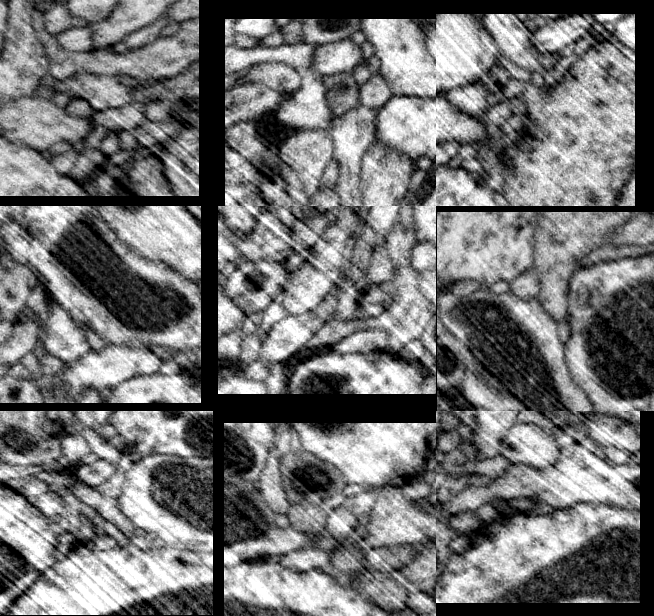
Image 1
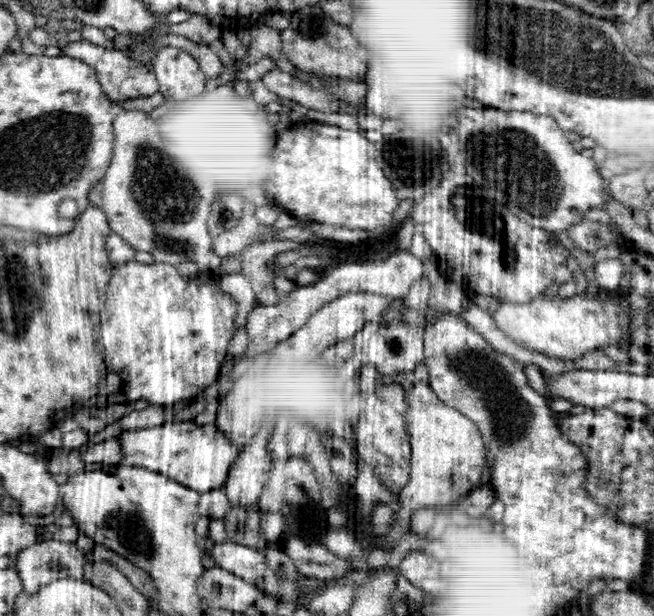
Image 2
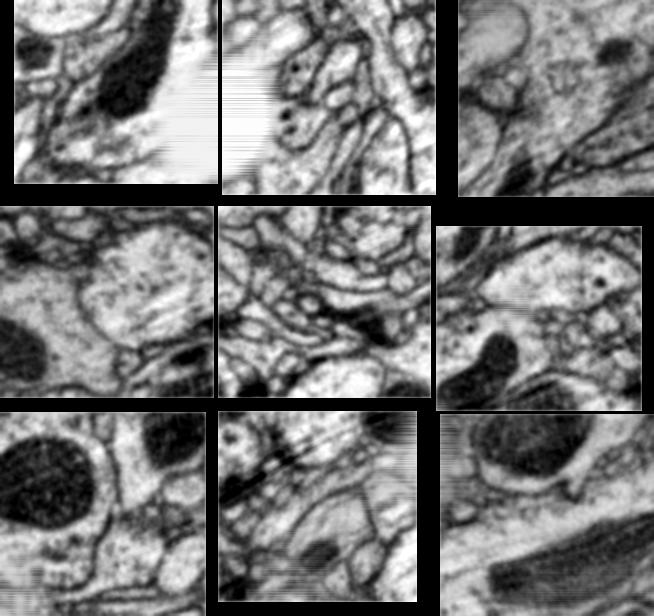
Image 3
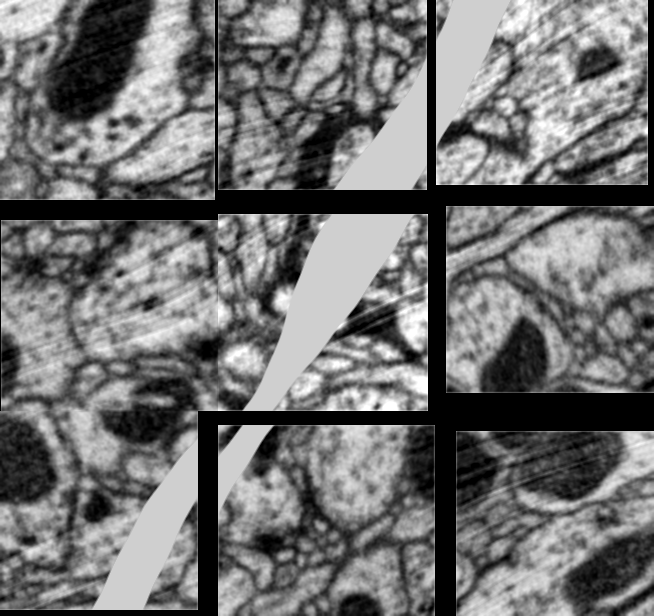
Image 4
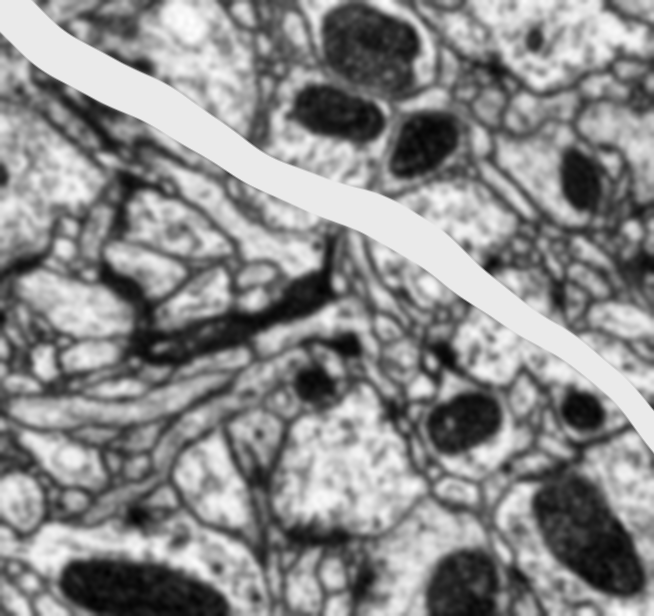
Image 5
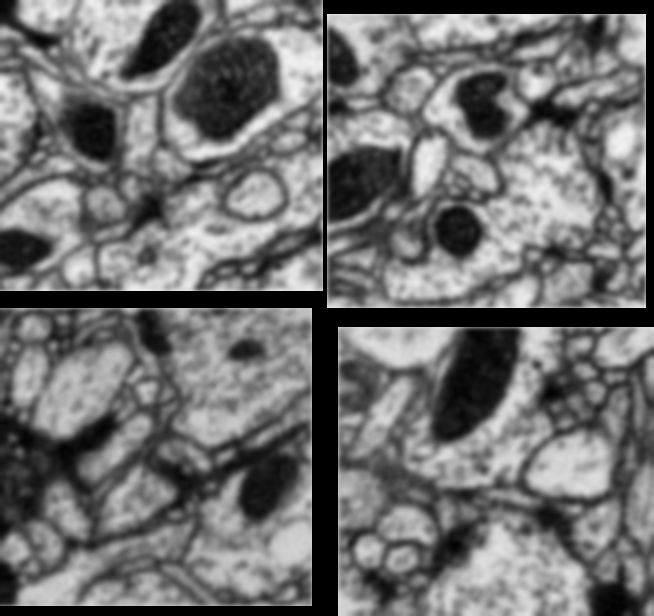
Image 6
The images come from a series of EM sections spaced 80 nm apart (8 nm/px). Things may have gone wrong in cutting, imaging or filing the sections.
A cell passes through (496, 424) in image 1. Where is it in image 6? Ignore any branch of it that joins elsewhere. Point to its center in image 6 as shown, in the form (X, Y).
(483, 176)

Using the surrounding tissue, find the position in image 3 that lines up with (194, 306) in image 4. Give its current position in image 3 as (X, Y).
(204, 291)

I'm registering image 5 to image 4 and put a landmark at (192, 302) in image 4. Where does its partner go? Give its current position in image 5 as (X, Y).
(354, 431)

